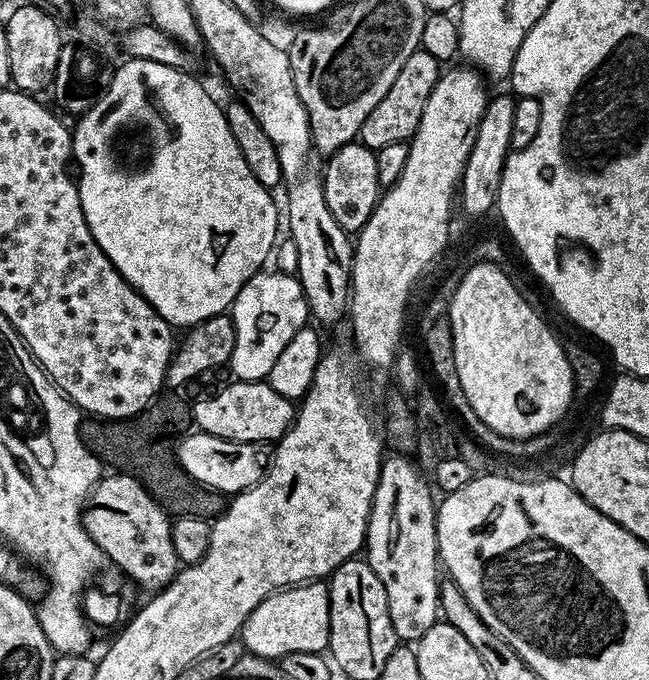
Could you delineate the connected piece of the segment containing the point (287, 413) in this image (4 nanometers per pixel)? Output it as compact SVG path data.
M231 382L216 397L208 396L205 400L193 403L190 416L196 419L195 427L211 436L237 440L247 444L263 445L264 440L275 442L284 437L284 432L296 418L293 401L282 398L278 390L266 382Z

